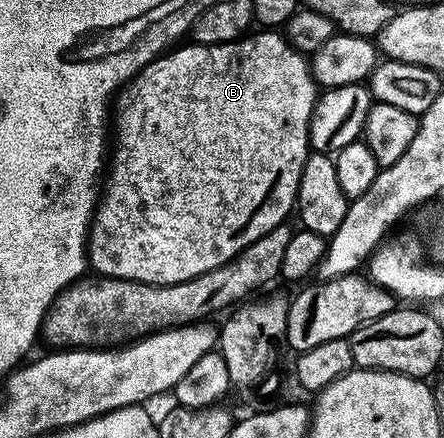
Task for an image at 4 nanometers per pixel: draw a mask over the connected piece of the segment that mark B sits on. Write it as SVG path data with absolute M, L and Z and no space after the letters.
M257 31L251 32L249 35L228 43L220 43L219 45L199 45L197 43L189 43L183 49L171 48L169 51L163 52L161 55L149 60L142 66L141 71L136 74L131 81L126 82L117 94L118 102L114 105L114 154L110 157L110 174L106 177L106 186L100 189L100 196L97 198L96 204L92 209L92 216L88 221L88 265L95 274L103 277L116 277L120 281L139 281L145 285L175 285L176 283L184 283L188 279L196 279L196 275L204 275L208 271L212 271L216 267L220 267L224 263L231 261L233 257L237 257L240 251L244 251L244 247L248 247L252 243L256 243L256 239L260 239L264 235L268 235L268 231L272 231L277 225L283 224L287 220L286 216L291 216L292 210L295 208L298 200L298 188L300 187L300 175L302 167L307 157L312 152L310 143L310 118L314 115L314 106L316 98L314 98L314 89L316 90L316 82L310 76L309 66L306 64L303 54L293 49L285 36L278 31Z

